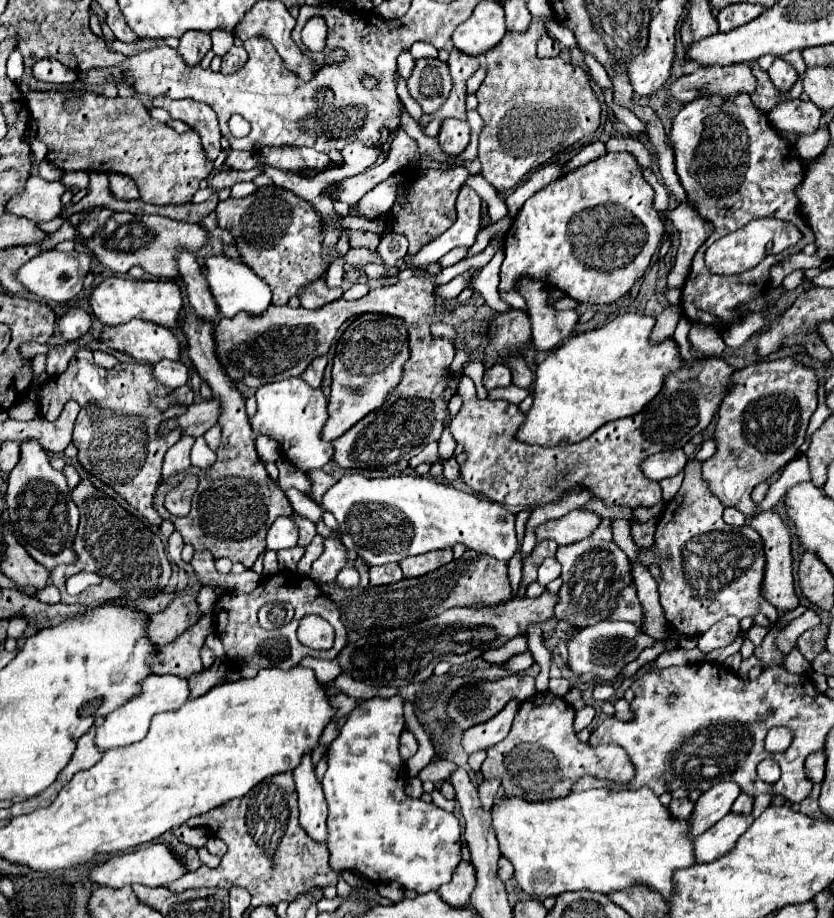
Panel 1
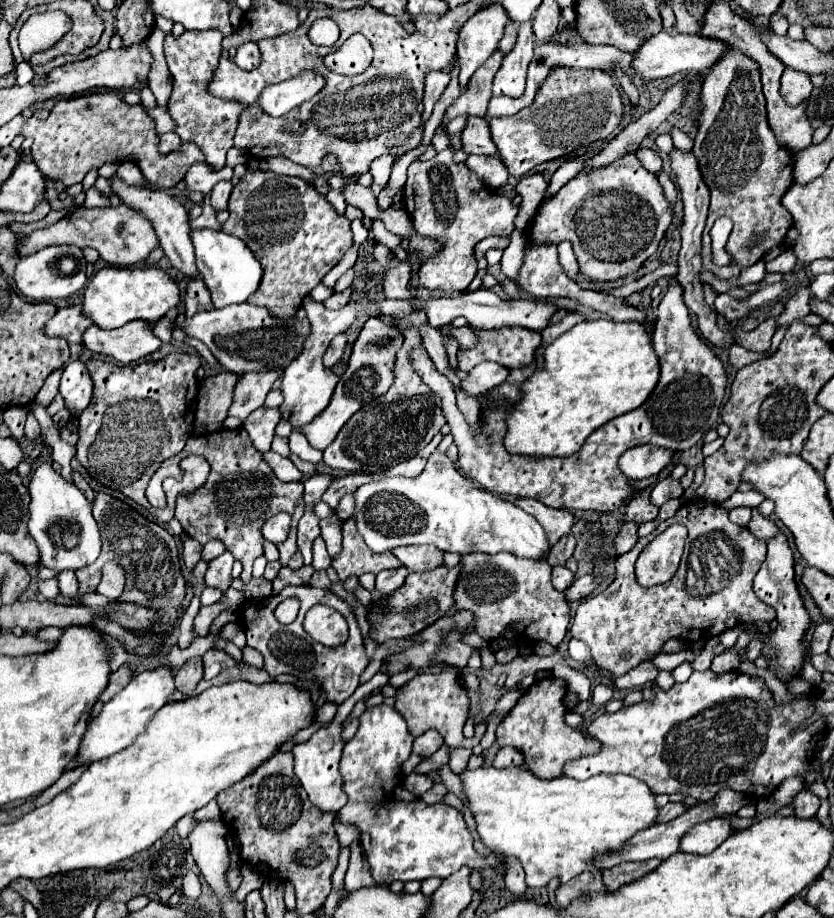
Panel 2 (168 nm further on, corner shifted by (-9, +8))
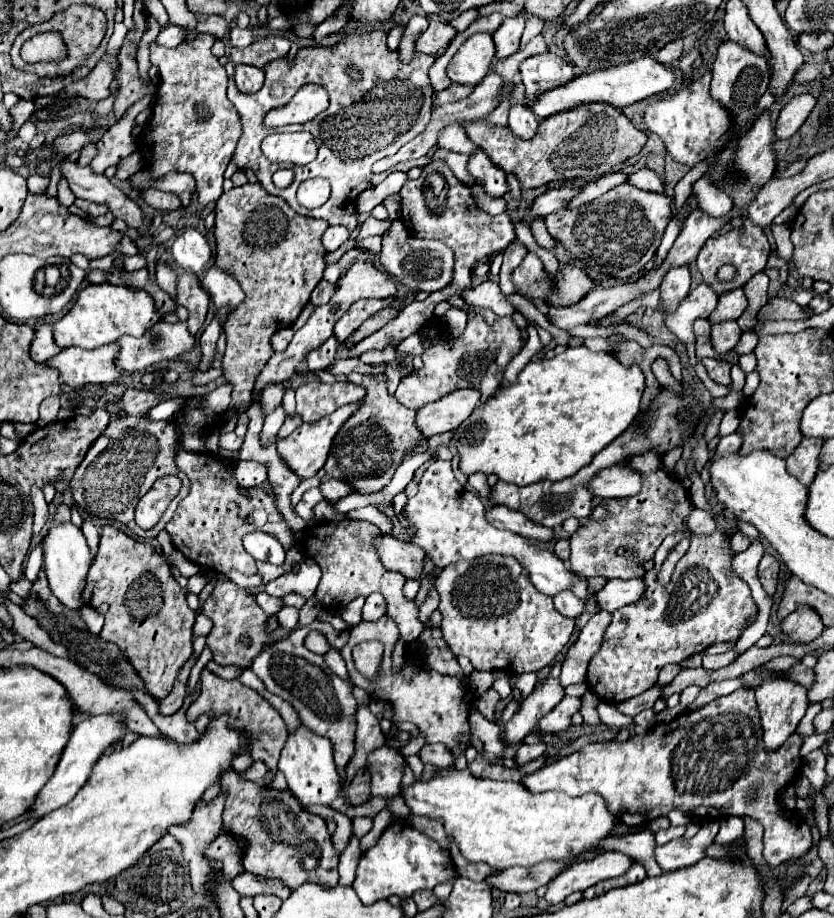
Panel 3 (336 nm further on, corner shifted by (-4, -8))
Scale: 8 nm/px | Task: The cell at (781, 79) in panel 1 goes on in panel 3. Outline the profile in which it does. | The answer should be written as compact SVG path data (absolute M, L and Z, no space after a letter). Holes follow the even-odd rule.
M796 94L792 96L784 108L780 110L780 116L776 120L776 136L778 138L790 138L806 120L806 116L812 112L816 104L816 98L812 94Z

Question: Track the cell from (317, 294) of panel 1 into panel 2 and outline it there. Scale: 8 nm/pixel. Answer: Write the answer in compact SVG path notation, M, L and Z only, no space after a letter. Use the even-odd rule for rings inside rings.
M347 288L347 290L343 290L343 292L335 292L335 294L331 294L323 304L325 304L325 308L329 308L329 310L339 310L339 308L343 308L343 306L351 300L351 294L353 294L353 288Z

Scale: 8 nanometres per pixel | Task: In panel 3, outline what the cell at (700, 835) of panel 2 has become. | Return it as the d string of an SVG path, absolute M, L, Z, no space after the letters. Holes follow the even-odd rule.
M708 820L702 824L700 832L686 840L672 840L664 846L656 848L656 862L664 872L672 872L672 870L680 870L680 868L688 868L694 866L696 862L700 862L706 856L706 848L714 844L714 836L718 834L718 820Z

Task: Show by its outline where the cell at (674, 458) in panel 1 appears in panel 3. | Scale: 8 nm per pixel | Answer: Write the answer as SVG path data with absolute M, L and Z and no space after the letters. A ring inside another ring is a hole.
M630 464L610 466L594 476L590 490L598 498L626 498L642 490L642 474Z

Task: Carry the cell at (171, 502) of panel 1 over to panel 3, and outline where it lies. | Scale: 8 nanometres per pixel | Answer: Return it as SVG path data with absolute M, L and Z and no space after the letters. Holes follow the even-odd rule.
M130 388L118 398L116 402L106 402L104 408L110 414L108 428L90 444L82 464L76 468L70 490L80 508L84 508L88 514L96 514L102 518L112 518L122 524L126 524L136 536L144 538L156 538L158 532L165 529L166 524L172 519L178 508L179 502L188 494L190 482L180 488L178 496L166 509L156 528L142 530L134 522L134 508L138 500L152 488L154 480L158 476L174 474L178 478L184 478L184 472L176 466L176 424L172 420L150 420L146 414L150 408L162 402L162 396L154 390L138 390Z

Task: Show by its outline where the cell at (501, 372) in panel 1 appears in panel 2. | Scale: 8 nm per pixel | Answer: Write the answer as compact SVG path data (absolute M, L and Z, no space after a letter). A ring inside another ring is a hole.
M483 362L477 364L465 380L459 382L459 388L469 396L481 396L493 388L497 388L505 378L509 376L509 370L495 364L495 362Z

